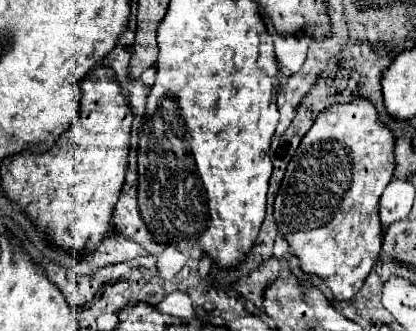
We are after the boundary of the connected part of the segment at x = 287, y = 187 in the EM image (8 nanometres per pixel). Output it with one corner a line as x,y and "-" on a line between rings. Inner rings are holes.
354,98
348,104
332,104
318,114
312,128
304,134
296,154
292,156
282,186
274,202
274,218
278,232
288,240
300,260
300,268
320,276
334,292
336,300
350,300
364,284
368,272
378,260
384,228
376,212
376,204
394,176
394,134
380,120
372,100

